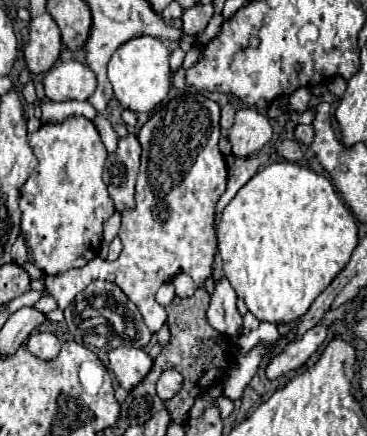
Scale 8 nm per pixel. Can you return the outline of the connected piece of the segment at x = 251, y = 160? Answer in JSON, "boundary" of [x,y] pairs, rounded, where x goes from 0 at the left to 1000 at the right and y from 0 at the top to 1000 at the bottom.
{"boundary":[[[725,353],[703,360],[670,360],[670,365],[643,360],[638,383],[632,383],[627,397],[621,397],[621,429],[616,429],[616,443],[610,443],[610,447],[594,456],[594,466],[589,466],[589,502],[594,502],[599,489],[610,484],[610,475],[638,456],[638,447],[649,443],[649,433],[654,433],[659,424],[670,424],[670,420],[692,406],[692,397],[703,392],[703,383],[725,376],[733,365],[736,358]]]}

